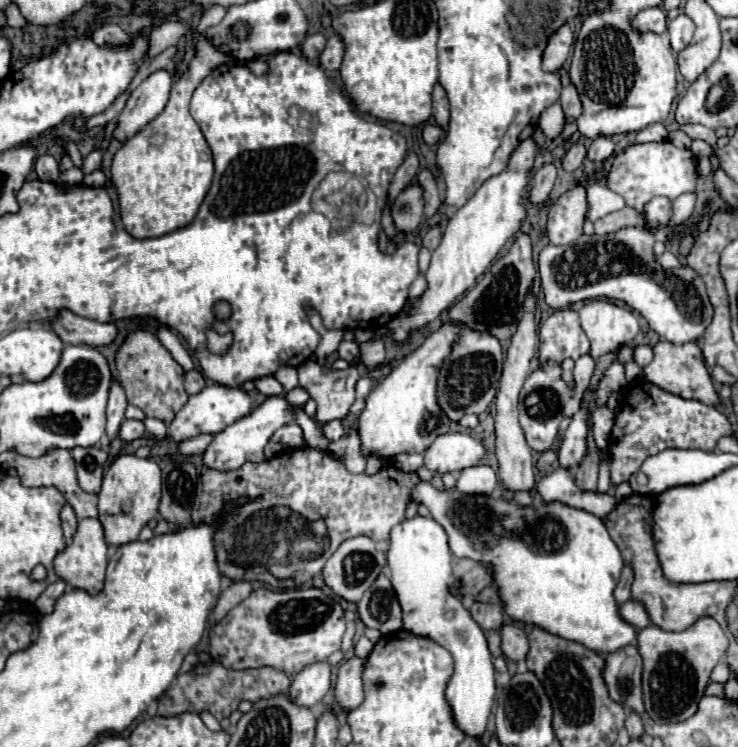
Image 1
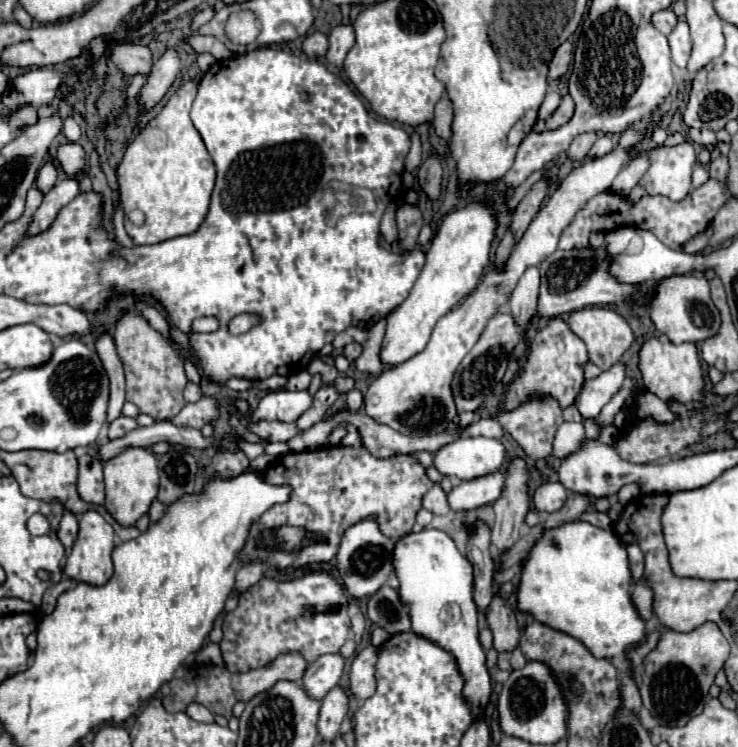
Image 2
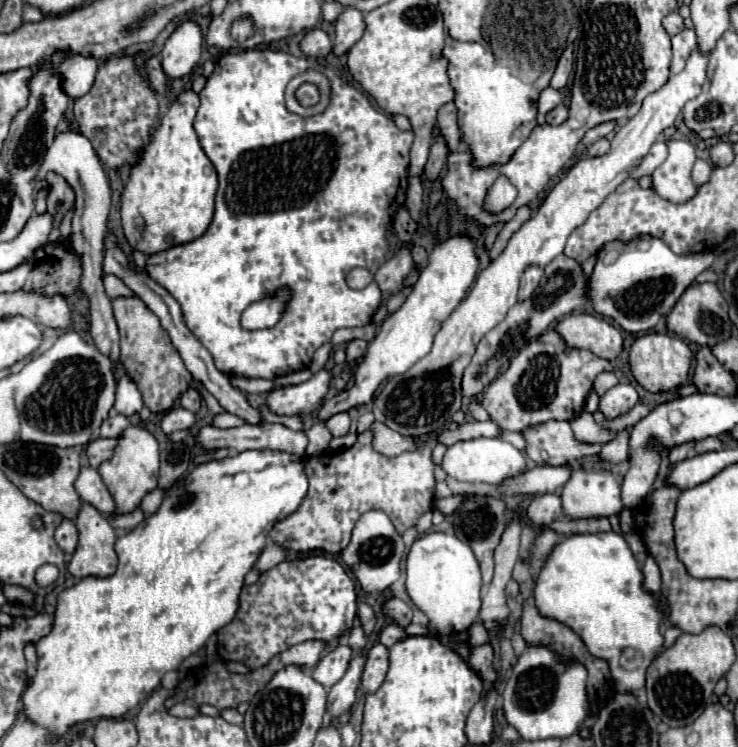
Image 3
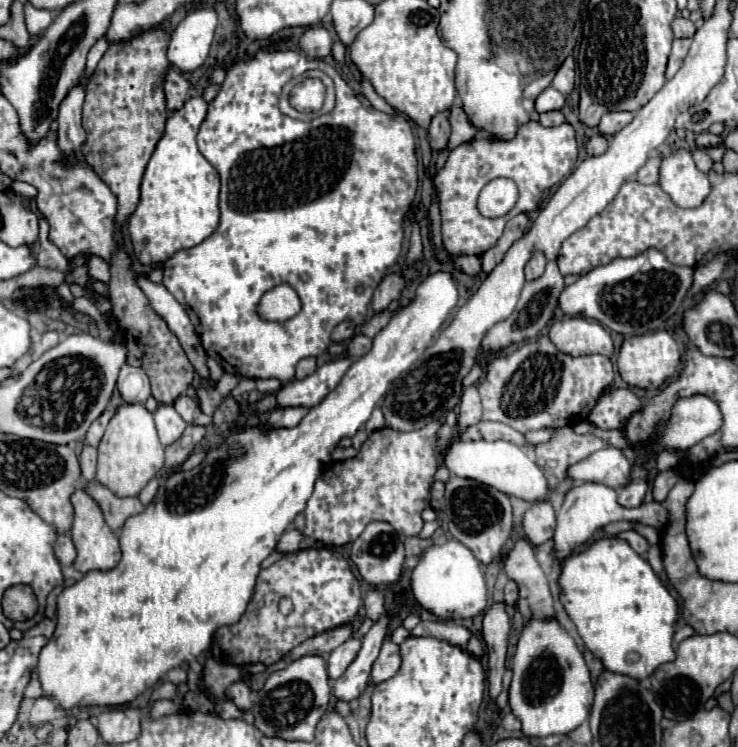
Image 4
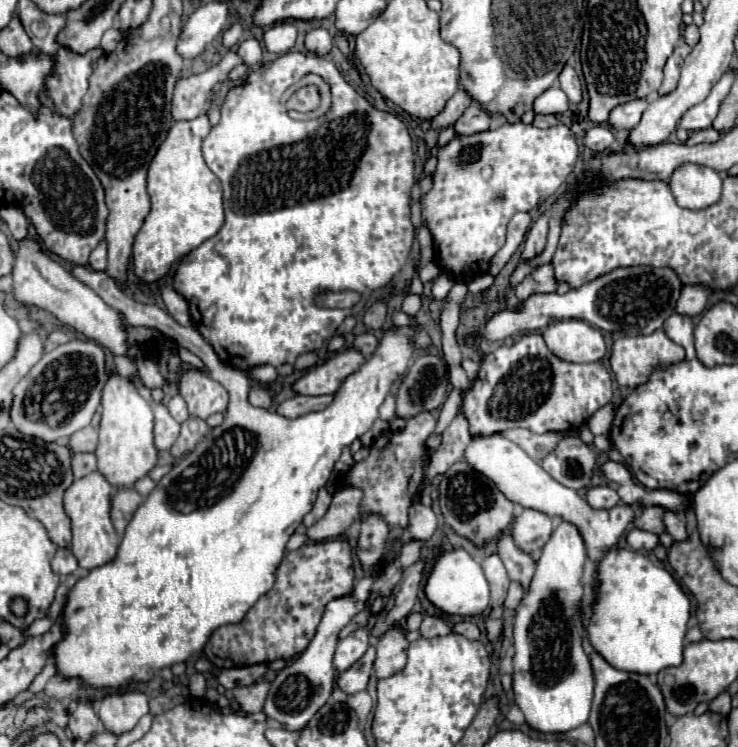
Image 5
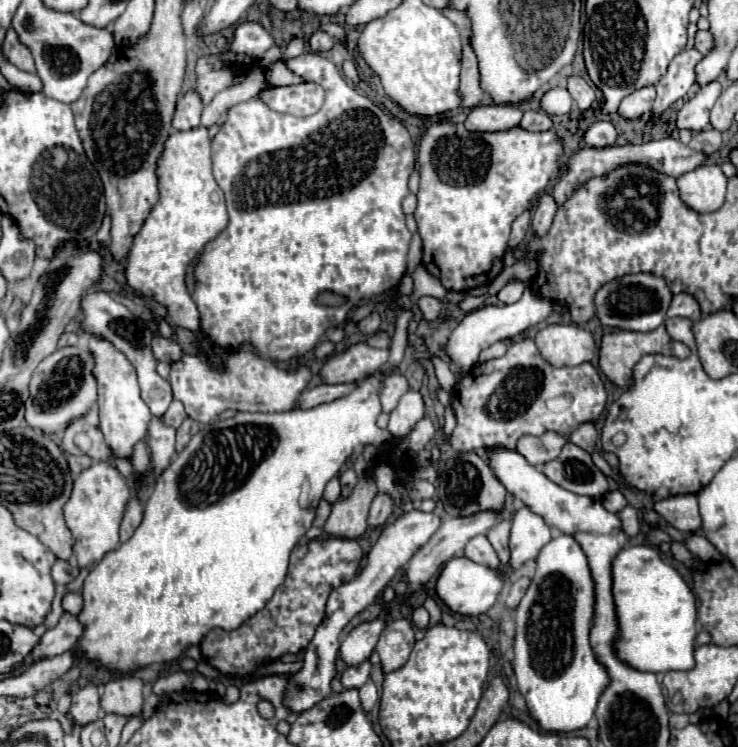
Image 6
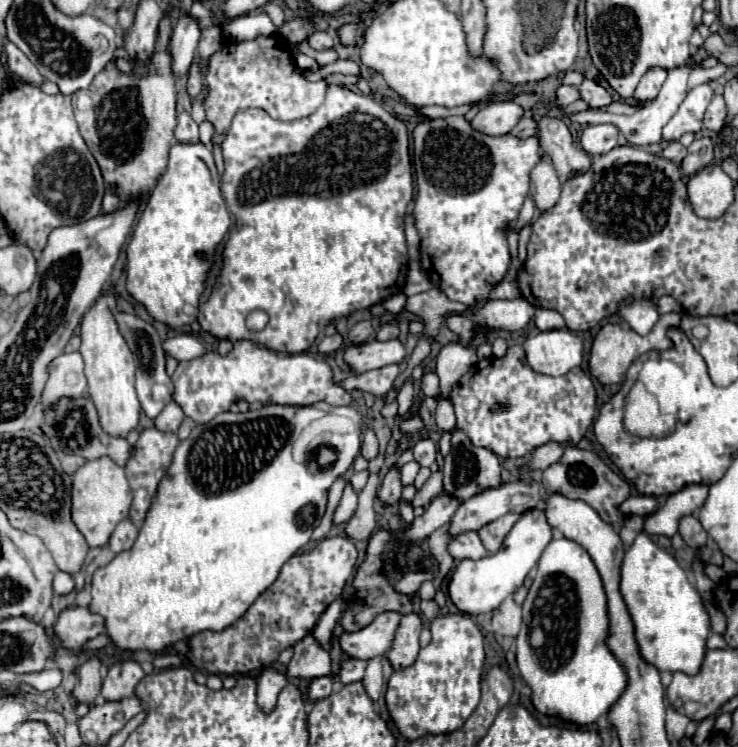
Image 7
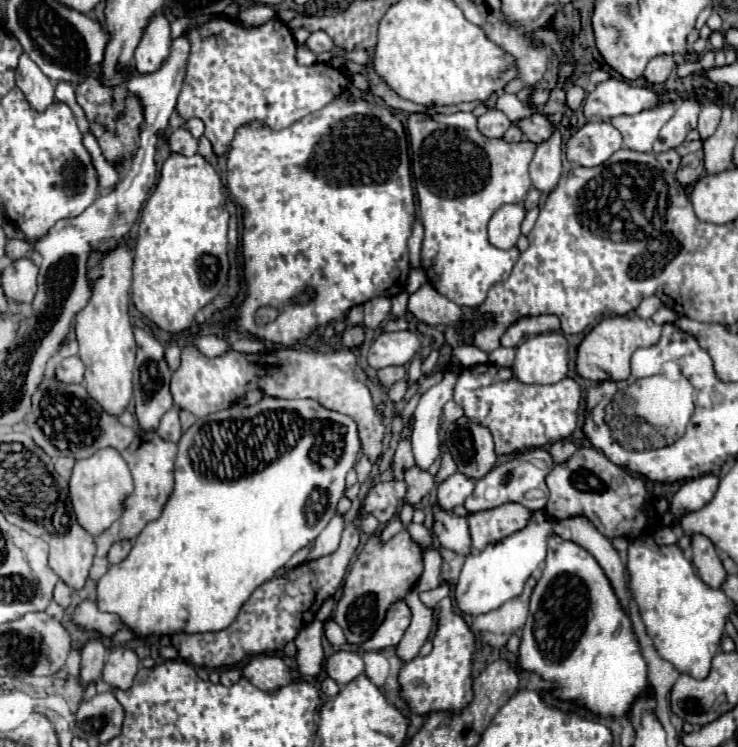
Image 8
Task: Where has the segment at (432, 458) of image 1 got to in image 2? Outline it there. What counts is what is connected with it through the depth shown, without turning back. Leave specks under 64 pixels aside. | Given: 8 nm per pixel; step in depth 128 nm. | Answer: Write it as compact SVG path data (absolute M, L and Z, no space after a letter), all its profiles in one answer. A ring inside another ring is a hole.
M484 436L458 438L434 454L434 466L438 468L438 472L444 476L456 476L460 480L474 480L476 476L488 476L492 472L504 470L508 462L510 458L508 458L508 450L504 448L504 444L500 440L484 438Z

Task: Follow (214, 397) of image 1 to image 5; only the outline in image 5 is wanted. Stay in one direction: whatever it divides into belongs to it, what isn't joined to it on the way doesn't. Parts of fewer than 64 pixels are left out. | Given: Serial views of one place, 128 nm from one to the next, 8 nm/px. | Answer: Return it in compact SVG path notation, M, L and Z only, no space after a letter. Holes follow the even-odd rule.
M164 404L154 406L154 444L158 450L170 450L180 434L180 424L170 416Z

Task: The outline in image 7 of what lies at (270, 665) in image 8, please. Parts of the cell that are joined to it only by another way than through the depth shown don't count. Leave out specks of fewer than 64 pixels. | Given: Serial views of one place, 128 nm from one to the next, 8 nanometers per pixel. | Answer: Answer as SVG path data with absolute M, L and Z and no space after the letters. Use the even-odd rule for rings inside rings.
M264 668L258 674L258 704L264 712L270 712L276 706L276 698L284 684L288 684L286 676L276 668Z

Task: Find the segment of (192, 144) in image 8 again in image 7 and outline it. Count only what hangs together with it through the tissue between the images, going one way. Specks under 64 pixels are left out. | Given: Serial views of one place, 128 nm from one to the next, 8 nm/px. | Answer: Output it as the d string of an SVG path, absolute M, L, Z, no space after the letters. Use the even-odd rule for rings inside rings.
M182 112L178 116L178 124L174 130L174 136L180 144L196 144L198 142L198 124L190 118L188 112Z

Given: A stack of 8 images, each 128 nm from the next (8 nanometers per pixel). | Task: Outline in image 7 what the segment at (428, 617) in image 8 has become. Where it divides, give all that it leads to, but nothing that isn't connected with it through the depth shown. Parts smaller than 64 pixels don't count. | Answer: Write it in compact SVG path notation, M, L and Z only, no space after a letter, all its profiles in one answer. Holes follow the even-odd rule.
M416 612L406 614L396 630L392 650L388 652L388 660L392 662L394 670L408 668L416 662L416 656L420 652L420 644L418 644L420 632L422 632L422 618Z

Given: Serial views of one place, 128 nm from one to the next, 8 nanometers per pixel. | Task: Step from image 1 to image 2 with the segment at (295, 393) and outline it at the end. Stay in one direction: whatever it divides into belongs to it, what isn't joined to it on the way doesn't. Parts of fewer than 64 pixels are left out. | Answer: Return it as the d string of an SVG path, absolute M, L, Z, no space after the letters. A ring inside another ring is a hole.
M304 370L304 372L298 372L298 374L290 376L286 388L288 390L306 390L310 386L310 380L312 380L312 374Z

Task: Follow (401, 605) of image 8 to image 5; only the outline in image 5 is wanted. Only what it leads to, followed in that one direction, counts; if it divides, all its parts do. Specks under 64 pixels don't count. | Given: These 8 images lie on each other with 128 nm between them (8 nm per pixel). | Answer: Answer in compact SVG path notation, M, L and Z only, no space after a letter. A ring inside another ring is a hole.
M358 628L350 636L342 638L338 642L336 654L334 654L334 666L338 672L348 670L356 660L364 656L364 652L370 646L370 630L368 628Z

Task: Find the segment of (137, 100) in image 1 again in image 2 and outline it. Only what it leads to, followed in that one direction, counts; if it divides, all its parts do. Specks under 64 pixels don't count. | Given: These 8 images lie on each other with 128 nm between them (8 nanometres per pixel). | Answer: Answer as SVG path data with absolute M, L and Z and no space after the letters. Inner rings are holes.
M168 48L154 62L154 68L152 68L152 72L148 76L148 82L140 90L140 102L146 108L154 108L164 98L168 88L174 84L176 76L180 74L180 68L182 68L180 52L176 48Z

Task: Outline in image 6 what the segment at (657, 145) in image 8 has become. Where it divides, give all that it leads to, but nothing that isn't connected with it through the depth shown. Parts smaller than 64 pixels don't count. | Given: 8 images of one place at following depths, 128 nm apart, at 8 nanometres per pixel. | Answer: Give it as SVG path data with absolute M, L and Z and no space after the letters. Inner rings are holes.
M710 82L698 88L678 110L676 114L676 128L686 128L690 132L700 132L708 126L708 114L720 96L720 84Z

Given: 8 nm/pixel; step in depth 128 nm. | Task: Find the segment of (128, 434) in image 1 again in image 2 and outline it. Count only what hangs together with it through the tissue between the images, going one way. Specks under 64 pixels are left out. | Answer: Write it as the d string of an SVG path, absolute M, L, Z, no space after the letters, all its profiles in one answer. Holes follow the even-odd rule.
M120 416L120 418L116 418L112 424L108 424L108 438L110 438L110 440L120 438L120 436L124 436L126 432L130 432L130 430L134 430L134 428L138 428L138 424L136 424L134 418Z

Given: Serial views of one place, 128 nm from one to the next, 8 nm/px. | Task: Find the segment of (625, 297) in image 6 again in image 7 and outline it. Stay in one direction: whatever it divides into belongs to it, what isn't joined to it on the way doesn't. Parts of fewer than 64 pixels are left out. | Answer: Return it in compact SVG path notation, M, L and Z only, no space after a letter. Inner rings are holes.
M632 300L630 304L626 304L620 310L620 316L638 334L648 334L652 330L652 326L656 324L656 320L658 320L660 314L658 314L656 304L652 300Z

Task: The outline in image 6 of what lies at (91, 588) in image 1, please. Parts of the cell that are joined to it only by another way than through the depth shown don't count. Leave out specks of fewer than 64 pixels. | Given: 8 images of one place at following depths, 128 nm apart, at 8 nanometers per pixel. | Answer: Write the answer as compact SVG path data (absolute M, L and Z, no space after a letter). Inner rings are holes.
M94 462L74 480L72 496L64 506L64 518L76 538L74 552L80 568L102 560L104 554L118 548L118 528L130 496L132 492L126 478L110 462Z

